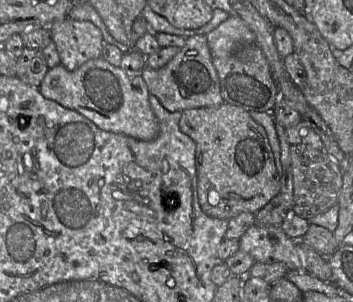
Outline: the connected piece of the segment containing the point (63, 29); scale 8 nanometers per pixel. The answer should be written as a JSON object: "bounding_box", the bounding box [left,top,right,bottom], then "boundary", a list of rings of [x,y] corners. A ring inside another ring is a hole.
{"bounding_box":[49,17,103,71],"boundary":[[[66,17],[49,26],[60,64],[73,71],[91,59],[101,57],[103,37],[100,29],[89,21]]]}

